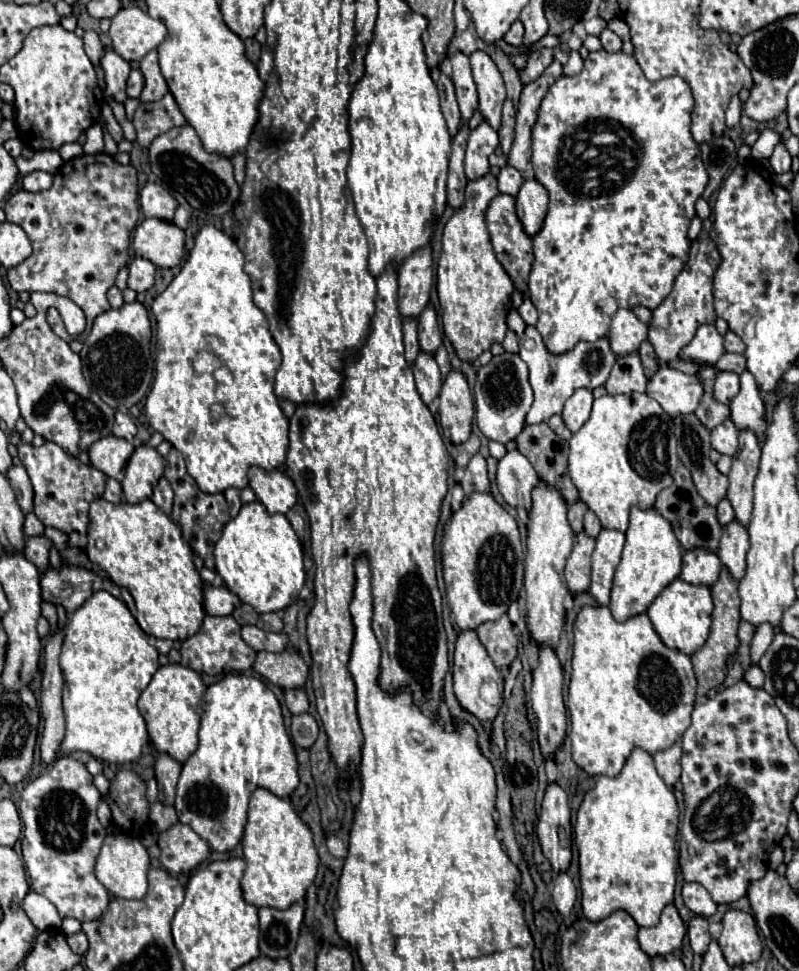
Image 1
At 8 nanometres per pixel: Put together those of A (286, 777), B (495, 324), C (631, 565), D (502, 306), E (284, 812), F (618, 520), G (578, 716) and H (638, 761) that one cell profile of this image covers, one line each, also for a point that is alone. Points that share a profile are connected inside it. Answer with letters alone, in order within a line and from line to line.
A
B D
C
E
F
G
H

